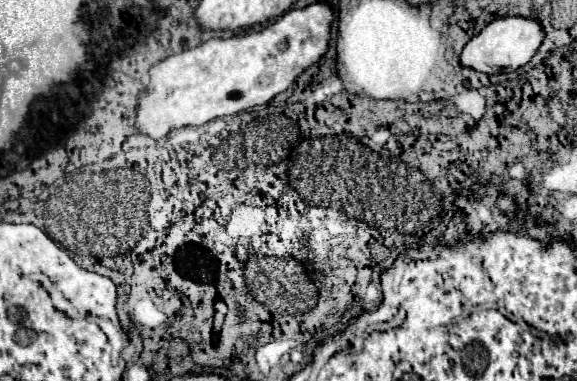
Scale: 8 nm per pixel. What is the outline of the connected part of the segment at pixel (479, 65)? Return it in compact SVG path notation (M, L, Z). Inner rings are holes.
M504 16L490 22L478 36L474 36L460 56L460 62L468 68L476 68L478 72L512 72L520 66L524 66L540 48L544 40L544 26L538 18L526 18L526 16Z

